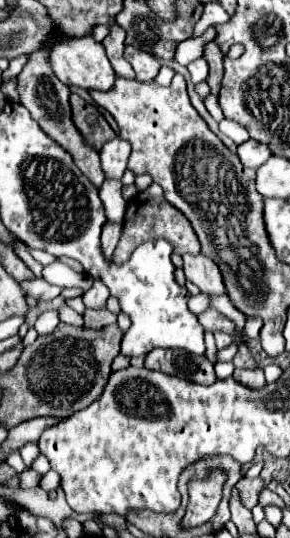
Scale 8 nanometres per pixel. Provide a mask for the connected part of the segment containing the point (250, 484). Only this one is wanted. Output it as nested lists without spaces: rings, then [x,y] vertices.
[[[243,478],[239,484],[235,484],[239,490],[239,498],[243,504],[247,504],[247,496],[259,496],[259,490],[263,488],[261,478]]]

